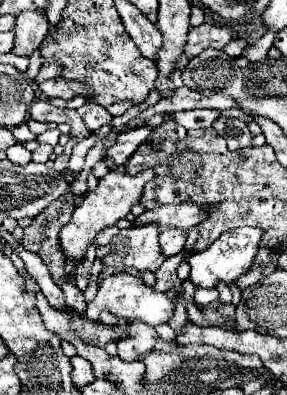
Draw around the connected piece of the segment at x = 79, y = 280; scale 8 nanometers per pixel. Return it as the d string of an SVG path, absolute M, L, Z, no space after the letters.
M90 245L90 247L88 247L88 251L86 251L86 259L84 259L84 261L80 261L80 263L76 265L76 271L74 271L74 275L76 275L76 285L78 285L82 291L86 291L86 285L88 285L90 267L92 267L94 257L96 257L94 253L96 253L96 245Z

